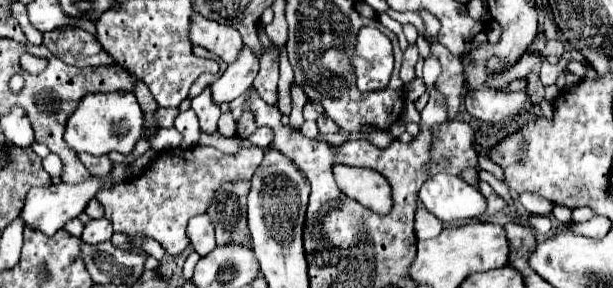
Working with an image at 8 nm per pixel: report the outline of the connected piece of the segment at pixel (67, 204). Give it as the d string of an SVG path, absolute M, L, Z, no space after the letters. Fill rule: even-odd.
M114 164L114 170L112 170L112 176L108 178L96 178L92 176L90 180L82 182L82 184L52 184L48 188L32 188L28 192L28 198L26 198L26 204L24 204L24 210L20 214L20 218L24 220L26 226L30 228L36 228L36 230L42 230L46 236L52 236L56 234L60 228L64 228L64 224L72 218L78 218L86 204L94 198L94 194L100 190L100 188L112 188L120 182L124 182L124 174L126 174L128 166L126 164Z

